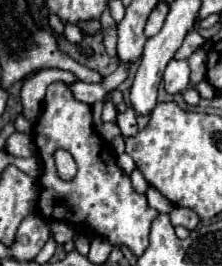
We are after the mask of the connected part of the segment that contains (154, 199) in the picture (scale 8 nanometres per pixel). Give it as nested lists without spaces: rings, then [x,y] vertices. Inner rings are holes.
[[[148,187],[148,191],[146,191],[146,197],[148,197],[148,205],[150,207],[154,207],[154,209],[158,209],[160,213],[170,213],[172,211],[172,203],[156,189],[156,187]]]

